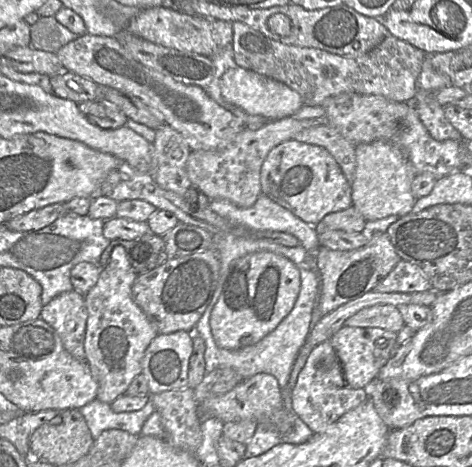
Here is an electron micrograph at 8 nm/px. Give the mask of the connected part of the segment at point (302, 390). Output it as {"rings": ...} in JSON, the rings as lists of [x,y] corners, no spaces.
{"rings":[[[324,341],[311,350],[291,392],[293,413],[314,434],[323,432],[342,415],[356,408],[367,398],[366,389],[354,389],[346,385],[341,363],[330,341]]]}

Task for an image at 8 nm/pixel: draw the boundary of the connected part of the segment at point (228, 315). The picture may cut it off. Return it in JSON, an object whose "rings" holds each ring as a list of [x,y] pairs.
{"rings":[[[259,251],[234,260],[210,316],[211,332],[217,346],[236,350],[260,341],[292,310],[300,286],[298,265],[282,255]]]}

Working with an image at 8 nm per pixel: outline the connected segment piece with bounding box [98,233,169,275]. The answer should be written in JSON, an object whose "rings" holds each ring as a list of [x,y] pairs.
{"rings":[[[148,233],[130,240],[111,240],[100,256],[99,266],[107,265],[113,249],[118,245],[126,250],[128,260],[137,275],[153,270],[169,259],[163,237]]]}

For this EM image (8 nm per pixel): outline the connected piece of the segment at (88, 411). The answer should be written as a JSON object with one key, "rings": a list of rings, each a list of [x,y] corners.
{"rings":[[[97,397],[79,408],[94,439],[107,429],[120,429],[134,435],[142,435],[143,424],[154,410],[155,407],[149,399],[140,410],[114,412],[110,404],[100,401]]]}

